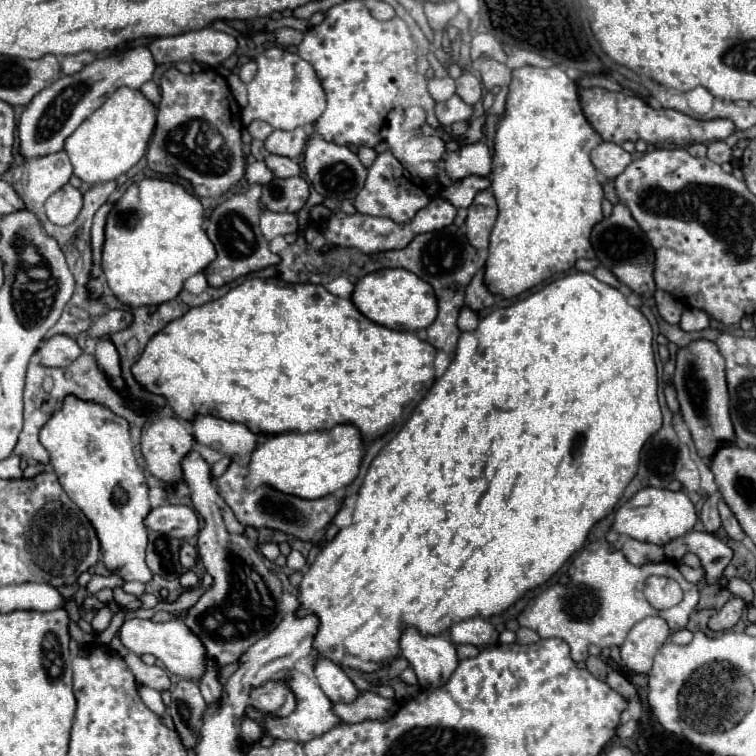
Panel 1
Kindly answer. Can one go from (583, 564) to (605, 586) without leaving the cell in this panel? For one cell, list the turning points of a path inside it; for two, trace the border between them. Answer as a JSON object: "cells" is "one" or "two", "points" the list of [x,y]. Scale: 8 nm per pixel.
{"cells":"one","points":[[595,574]]}

